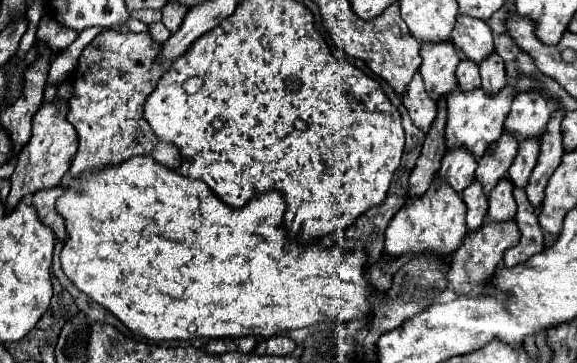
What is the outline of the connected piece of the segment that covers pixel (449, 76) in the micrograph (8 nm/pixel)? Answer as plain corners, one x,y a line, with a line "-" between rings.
452,41
422,43
420,57
422,57
420,75
424,79
426,91
432,95
434,101
446,97
456,87
454,69
460,63
454,43

